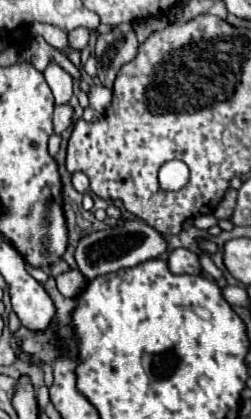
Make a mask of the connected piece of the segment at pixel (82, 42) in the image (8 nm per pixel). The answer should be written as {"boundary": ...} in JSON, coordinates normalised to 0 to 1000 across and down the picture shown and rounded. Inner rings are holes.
{"boundary":[[[311,64],[311,69],[279,74],[271,79],[279,112],[295,119],[327,122],[351,107],[351,88],[359,88],[359,74],[335,69],[335,64]]]}

